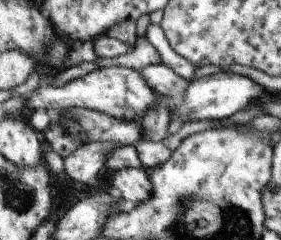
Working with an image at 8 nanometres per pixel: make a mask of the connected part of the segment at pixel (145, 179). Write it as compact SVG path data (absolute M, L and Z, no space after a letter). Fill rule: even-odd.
M144 167L126 168L116 171L112 182L122 190L122 197L127 202L133 202L138 207L152 197L154 186L150 175L151 172Z

